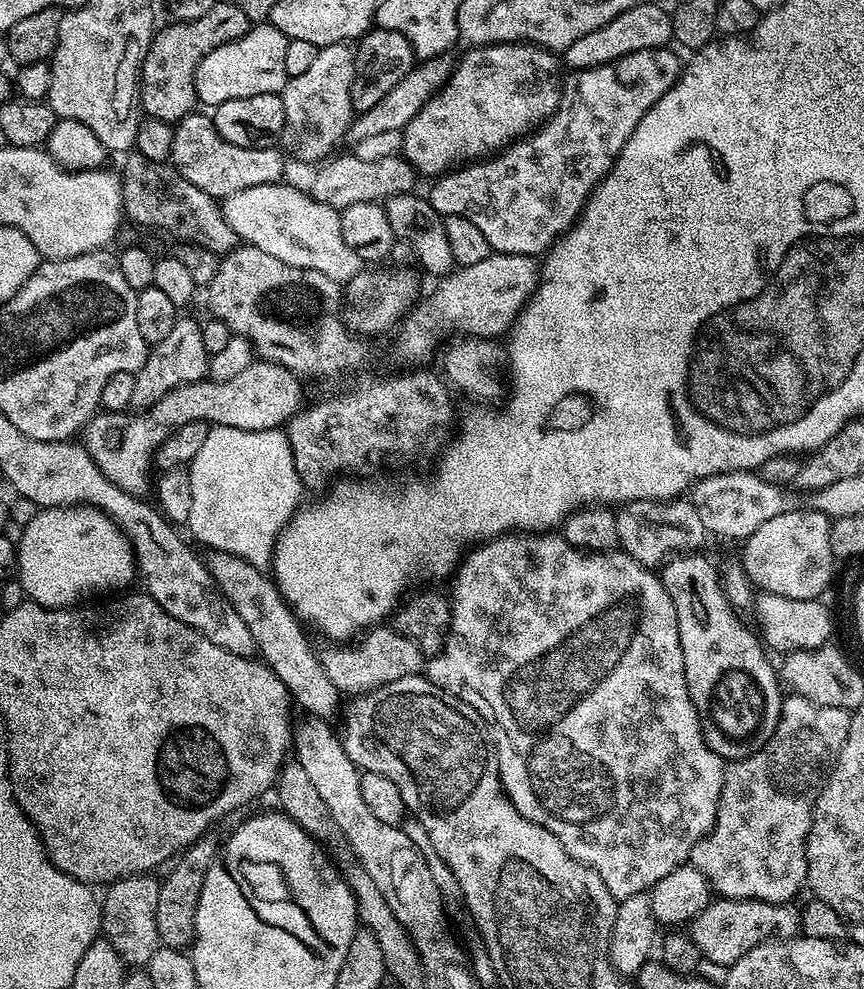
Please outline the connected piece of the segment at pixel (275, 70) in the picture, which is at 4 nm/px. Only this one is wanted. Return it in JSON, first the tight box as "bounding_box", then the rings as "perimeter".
{"bounding_box":[196,22,288,106],"perimeter":[[[271,22],[249,27],[248,33],[234,42],[210,50],[196,71],[196,99],[201,105],[215,106],[234,98],[250,98],[254,94],[283,93],[288,82],[286,74],[286,46],[288,37]]]}

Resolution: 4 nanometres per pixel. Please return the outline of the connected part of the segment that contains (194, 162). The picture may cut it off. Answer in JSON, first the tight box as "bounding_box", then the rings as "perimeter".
{"bounding_box":[170,114,285,198],"perimeter":[[[208,114],[183,116],[174,127],[170,163],[180,172],[181,181],[208,196],[227,198],[250,186],[275,184],[283,177],[280,176],[284,172],[283,159],[285,160],[285,157],[281,149],[276,146],[251,148],[226,142],[226,138],[218,134],[218,130],[212,124],[211,115]]]}

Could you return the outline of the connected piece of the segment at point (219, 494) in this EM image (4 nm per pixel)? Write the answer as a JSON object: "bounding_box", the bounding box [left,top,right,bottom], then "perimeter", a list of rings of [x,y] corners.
{"bounding_box":[186,427,301,569],"perimeter":[[[209,427],[206,442],[202,442],[202,450],[198,450],[190,462],[188,477],[194,504],[186,525],[187,531],[192,531],[208,550],[234,554],[255,568],[267,569],[272,563],[277,536],[301,503],[300,475],[294,466],[287,435],[280,428],[251,432],[237,428]]]}

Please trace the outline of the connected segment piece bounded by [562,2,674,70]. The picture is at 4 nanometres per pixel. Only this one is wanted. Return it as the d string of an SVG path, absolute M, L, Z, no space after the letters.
M642 2L606 22L598 30L590 30L590 34L582 34L578 42L574 42L562 53L562 64L565 69L584 68L590 70L594 66L602 66L622 58L626 54L634 54L647 48L663 48L673 39L672 18L669 9L659 8L656 4Z

